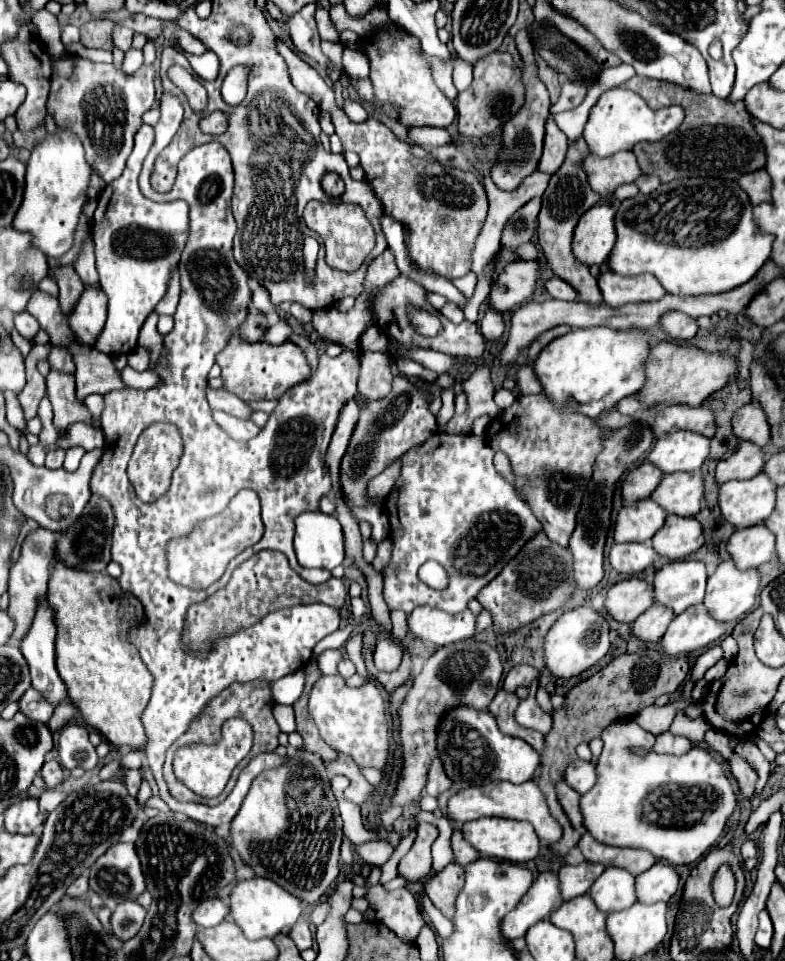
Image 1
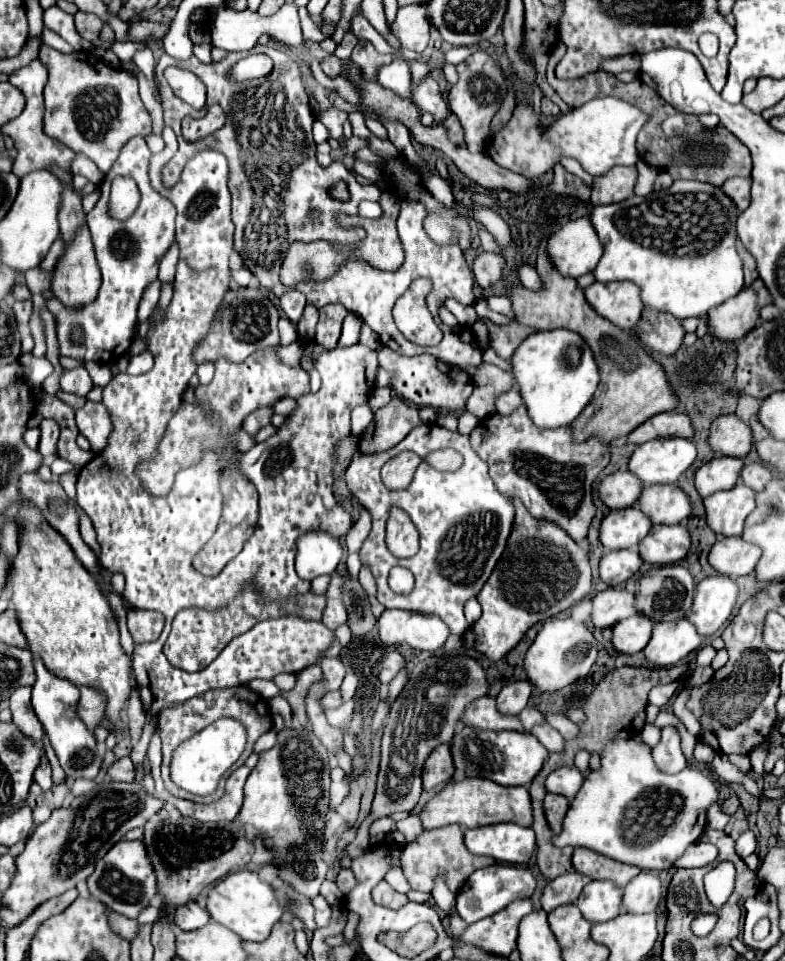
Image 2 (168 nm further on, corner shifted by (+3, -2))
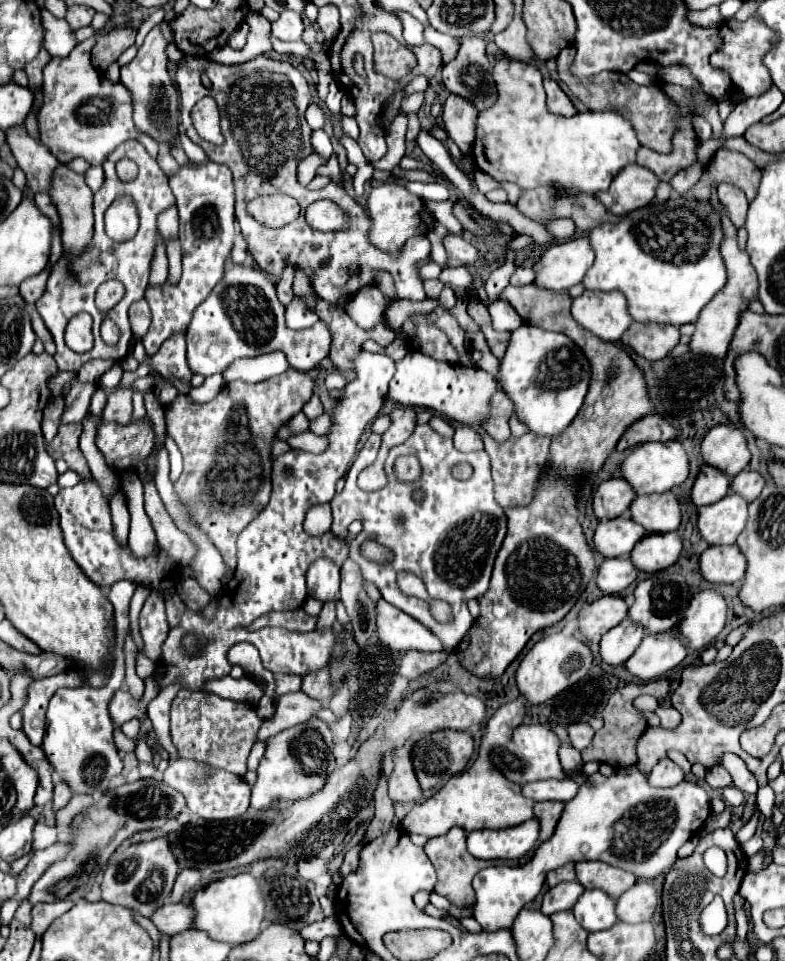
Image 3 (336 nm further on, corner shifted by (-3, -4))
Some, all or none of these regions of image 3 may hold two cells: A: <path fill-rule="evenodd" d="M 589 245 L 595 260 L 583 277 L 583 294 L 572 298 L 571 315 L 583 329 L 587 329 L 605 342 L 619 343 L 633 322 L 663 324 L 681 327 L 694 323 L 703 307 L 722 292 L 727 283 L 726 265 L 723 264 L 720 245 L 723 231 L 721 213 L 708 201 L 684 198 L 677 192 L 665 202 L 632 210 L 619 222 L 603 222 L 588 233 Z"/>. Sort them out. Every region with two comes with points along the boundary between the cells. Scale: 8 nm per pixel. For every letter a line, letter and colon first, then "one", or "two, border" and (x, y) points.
A: two, border (584, 290), (618, 290), (625, 298), (626, 311), (633, 321)

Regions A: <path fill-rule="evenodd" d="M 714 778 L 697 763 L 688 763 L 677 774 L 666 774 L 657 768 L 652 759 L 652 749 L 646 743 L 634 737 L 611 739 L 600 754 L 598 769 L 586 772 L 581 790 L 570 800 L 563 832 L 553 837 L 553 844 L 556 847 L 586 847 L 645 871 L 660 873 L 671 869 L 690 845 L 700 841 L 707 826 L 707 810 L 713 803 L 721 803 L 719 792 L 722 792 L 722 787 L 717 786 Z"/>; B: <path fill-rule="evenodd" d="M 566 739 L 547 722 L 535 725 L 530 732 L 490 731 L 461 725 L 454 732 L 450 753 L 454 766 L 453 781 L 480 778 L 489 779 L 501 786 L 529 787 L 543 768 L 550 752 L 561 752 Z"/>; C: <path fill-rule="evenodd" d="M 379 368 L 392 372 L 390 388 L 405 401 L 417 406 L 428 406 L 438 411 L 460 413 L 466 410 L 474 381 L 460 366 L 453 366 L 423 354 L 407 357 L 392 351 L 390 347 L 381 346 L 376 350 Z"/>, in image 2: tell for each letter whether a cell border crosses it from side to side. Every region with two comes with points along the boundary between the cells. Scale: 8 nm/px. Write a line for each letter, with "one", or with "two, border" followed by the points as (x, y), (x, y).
A: one
B: two, border (529, 732), (540, 742), (550, 751)
C: one

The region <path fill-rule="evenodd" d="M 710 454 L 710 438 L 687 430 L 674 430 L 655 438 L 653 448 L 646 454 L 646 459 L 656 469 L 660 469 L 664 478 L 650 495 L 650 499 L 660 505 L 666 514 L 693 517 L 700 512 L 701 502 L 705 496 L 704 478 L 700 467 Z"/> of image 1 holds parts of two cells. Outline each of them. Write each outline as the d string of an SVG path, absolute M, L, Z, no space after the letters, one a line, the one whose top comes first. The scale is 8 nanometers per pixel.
M674 430L655 438L646 459L661 473L700 471L710 454L710 438L687 430Z
M700 471L669 473L664 475L649 498L666 514L693 517L700 512L705 496L704 480Z

